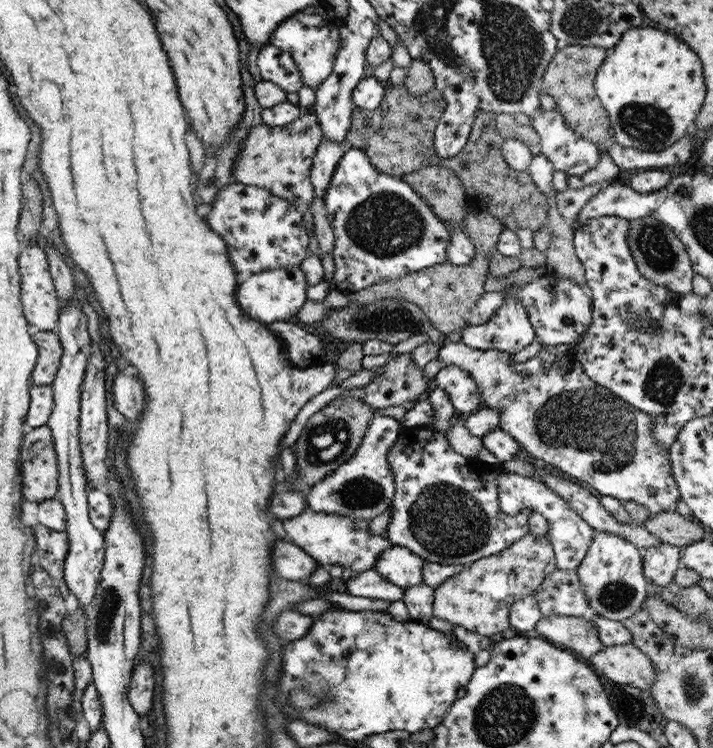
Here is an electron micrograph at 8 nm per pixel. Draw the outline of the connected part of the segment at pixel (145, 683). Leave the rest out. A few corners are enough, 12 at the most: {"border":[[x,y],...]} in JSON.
{"border":[[143,659],[131,670],[127,700],[139,717],[152,708],[153,670]]}

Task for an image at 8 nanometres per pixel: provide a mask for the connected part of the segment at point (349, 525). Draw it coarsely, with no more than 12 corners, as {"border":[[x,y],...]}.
{"border":[[304,510],[282,519],[295,546],[347,583],[394,544],[369,521]]}

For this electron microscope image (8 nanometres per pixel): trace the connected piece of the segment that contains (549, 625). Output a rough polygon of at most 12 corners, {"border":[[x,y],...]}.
{"border":[[541,616],[543,640],[582,660],[603,650],[586,616]]}

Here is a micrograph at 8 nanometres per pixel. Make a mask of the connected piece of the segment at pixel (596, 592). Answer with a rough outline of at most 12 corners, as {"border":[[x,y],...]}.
{"border":[[594,530],[575,571],[589,612],[620,623],[649,586],[641,550]]}

